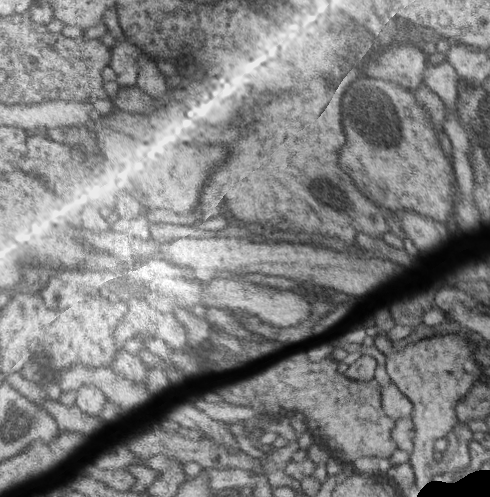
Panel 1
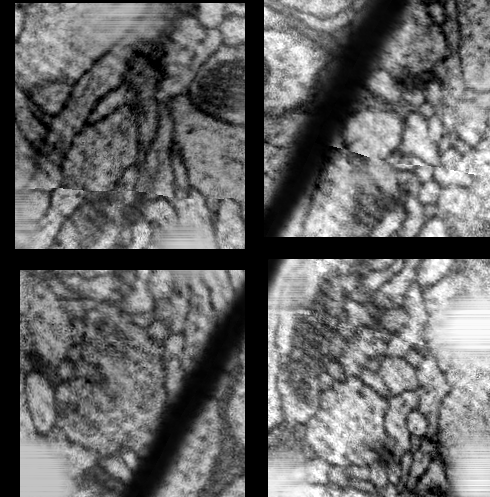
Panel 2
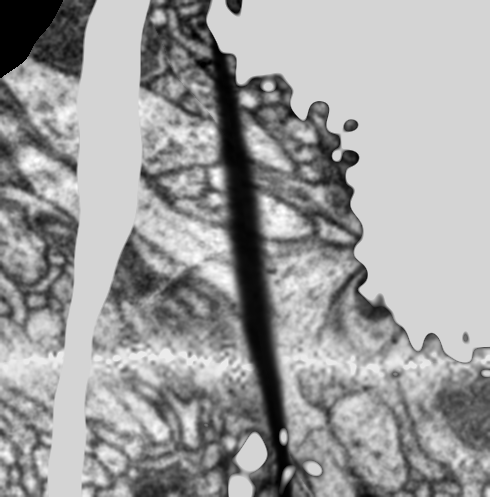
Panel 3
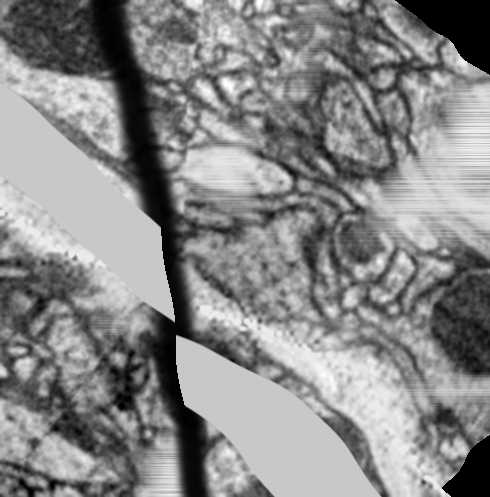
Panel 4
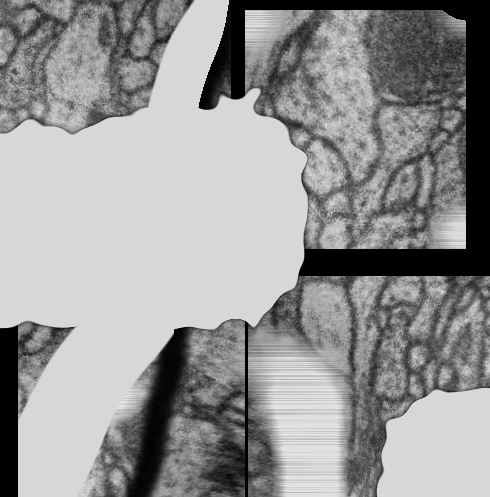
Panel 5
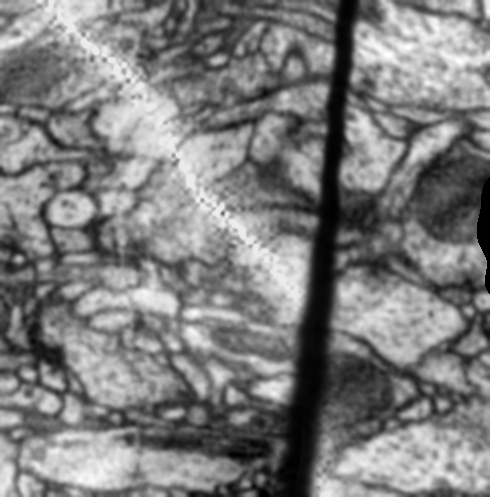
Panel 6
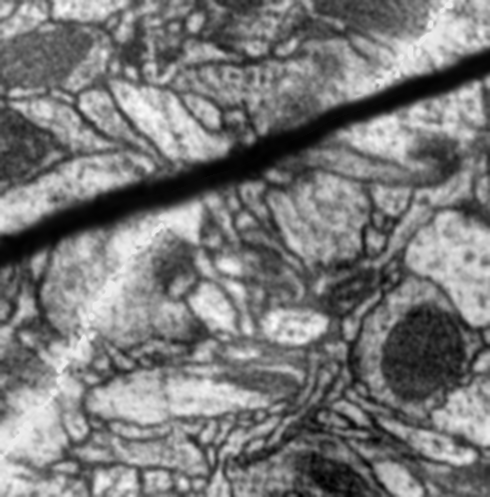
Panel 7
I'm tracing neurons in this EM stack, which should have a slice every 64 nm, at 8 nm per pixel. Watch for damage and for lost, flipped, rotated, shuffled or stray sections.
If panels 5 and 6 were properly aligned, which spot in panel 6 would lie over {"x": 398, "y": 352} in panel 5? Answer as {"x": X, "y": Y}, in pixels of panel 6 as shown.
{"x": 225, "y": 80}

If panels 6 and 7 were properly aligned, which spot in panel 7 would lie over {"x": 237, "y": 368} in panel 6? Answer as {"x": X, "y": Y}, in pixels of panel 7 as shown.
{"x": 258, "y": 302}

